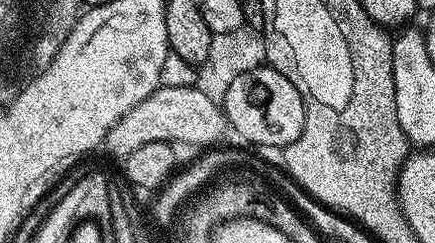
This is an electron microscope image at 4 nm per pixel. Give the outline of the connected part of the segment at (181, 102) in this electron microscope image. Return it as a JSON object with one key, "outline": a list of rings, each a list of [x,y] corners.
{"outline":[[[194,86],[157,87],[135,109],[131,109],[107,133],[103,151],[114,155],[118,161],[124,161],[129,154],[152,142],[167,142],[172,145],[190,143],[193,147],[209,149],[224,137],[227,132],[227,120],[222,104],[216,103]]]}

